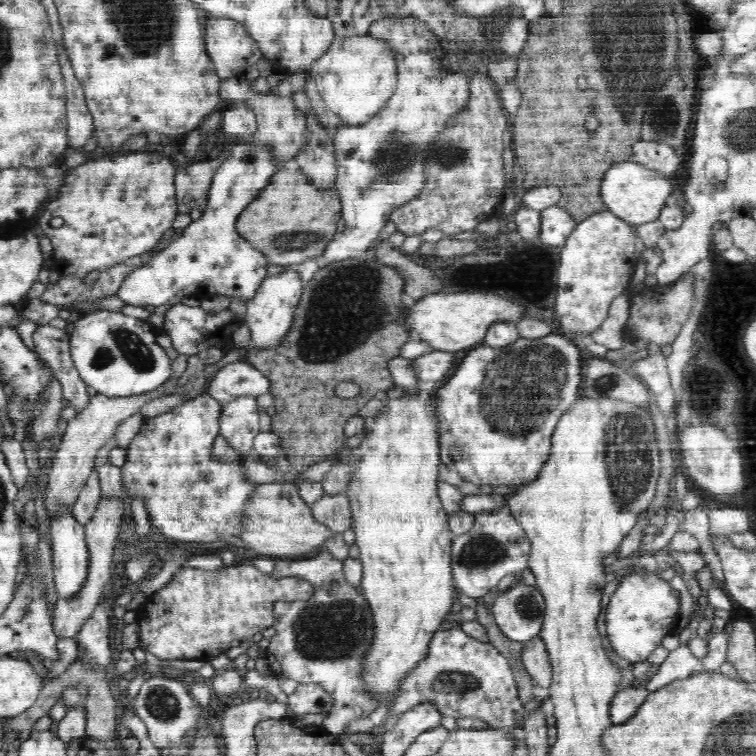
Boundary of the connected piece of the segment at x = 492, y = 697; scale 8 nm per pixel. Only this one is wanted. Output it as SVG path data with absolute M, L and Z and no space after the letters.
M452 627L443 631L438 628L433 634L432 642L428 644L425 658L420 659L420 662L401 679L397 684L397 693L389 696L387 700L388 710L383 718L383 724L396 716L400 717L414 706L424 704L434 705L444 717L472 718L478 724L502 730L516 729L528 714L528 706L524 706L519 699L515 673L507 659L491 643L479 642L462 629Z

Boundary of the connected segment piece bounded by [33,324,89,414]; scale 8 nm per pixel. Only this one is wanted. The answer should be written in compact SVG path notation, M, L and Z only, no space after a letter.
M42 324L33 334L33 343L35 351L48 362L58 383L62 385L63 397L69 400L69 406L76 407L76 414L78 414L89 403L89 394L87 385L74 366L68 332Z

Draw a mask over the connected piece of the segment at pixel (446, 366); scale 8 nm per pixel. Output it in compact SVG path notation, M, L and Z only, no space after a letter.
M439 350L422 354L415 360L415 365L418 367L419 381L425 384L443 383L452 376L452 371L456 368L460 357L460 352Z

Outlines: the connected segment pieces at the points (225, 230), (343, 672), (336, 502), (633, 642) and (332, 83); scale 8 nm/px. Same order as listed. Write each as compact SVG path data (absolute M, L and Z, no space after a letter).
M238 141L230 157L214 174L203 215L192 220L178 240L157 252L144 266L135 268L118 289L118 298L125 304L141 307L178 304L184 296L200 301L214 296L230 296L247 303L256 294L260 282L268 277L266 268L269 262L237 234L235 224L240 213L280 168L266 146Z
M321 550L313 558L275 558L272 574L275 579L299 577L313 586L308 599L297 599L296 602L279 602L275 604L274 630L276 634L270 639L270 646L265 658L270 670L278 678L286 676L299 684L314 683L332 695L332 708L323 722L323 727L334 736L341 736L348 730L354 720L367 718L379 704L379 696L366 686L366 657L375 642L375 623L364 596L347 585L343 574L343 561L334 558L328 551Z
M346 493L321 496L311 504L311 511L316 521L324 523L336 533L352 529L352 513Z
M626 580L618 585L607 606L606 632L613 652L631 664L644 662L656 648L661 646L662 638L678 632L679 597L674 588L660 580Z
M366 36L335 37L326 52L310 68L326 108L340 116L342 126L360 126L368 122L392 98L397 83L393 50L385 41Z

